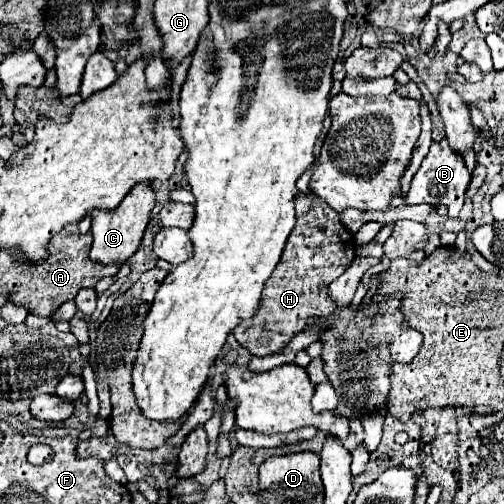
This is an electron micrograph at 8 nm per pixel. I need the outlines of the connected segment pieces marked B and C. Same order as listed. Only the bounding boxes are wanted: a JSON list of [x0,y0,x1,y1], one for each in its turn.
[[403,138,471,218],[91,184,155,264]]

